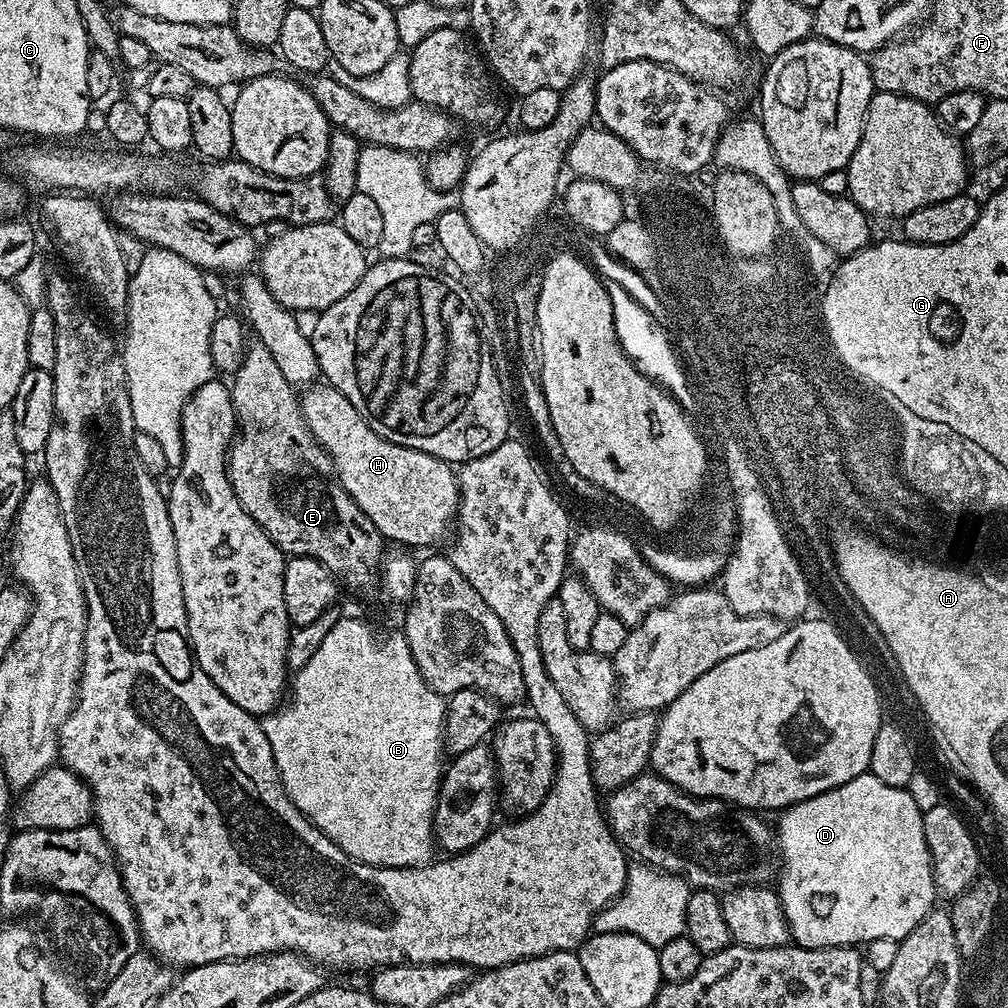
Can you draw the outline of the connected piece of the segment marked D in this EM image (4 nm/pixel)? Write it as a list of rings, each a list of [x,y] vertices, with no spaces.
[[[863,772],[858,778],[846,782],[842,786],[832,788],[829,792],[818,794],[809,800],[803,800],[797,804],[783,809],[779,813],[780,825],[775,825],[774,836],[784,847],[784,864],[778,868],[778,891],[782,910],[788,919],[788,930],[791,939],[801,948],[843,948],[845,946],[867,946],[872,940],[878,938],[890,938],[891,940],[904,940],[922,918],[926,918],[928,912],[933,911],[934,902],[937,903],[936,887],[934,886],[934,874],[932,873],[932,859],[930,850],[926,846],[926,834],[924,833],[924,813],[921,812],[918,802],[908,793],[907,788],[895,788],[886,786],[882,778],[874,778],[871,772]]]

